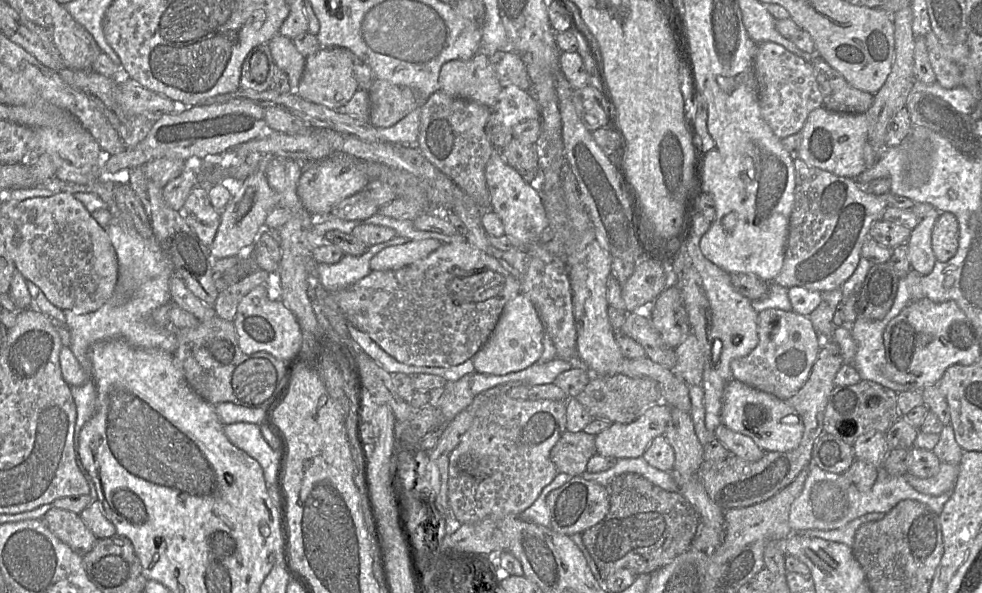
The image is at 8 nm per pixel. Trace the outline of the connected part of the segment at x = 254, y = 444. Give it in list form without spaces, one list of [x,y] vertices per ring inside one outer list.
[[[237,422],[224,425],[227,438],[261,465],[267,484],[277,483],[278,450],[265,440],[260,425]]]

